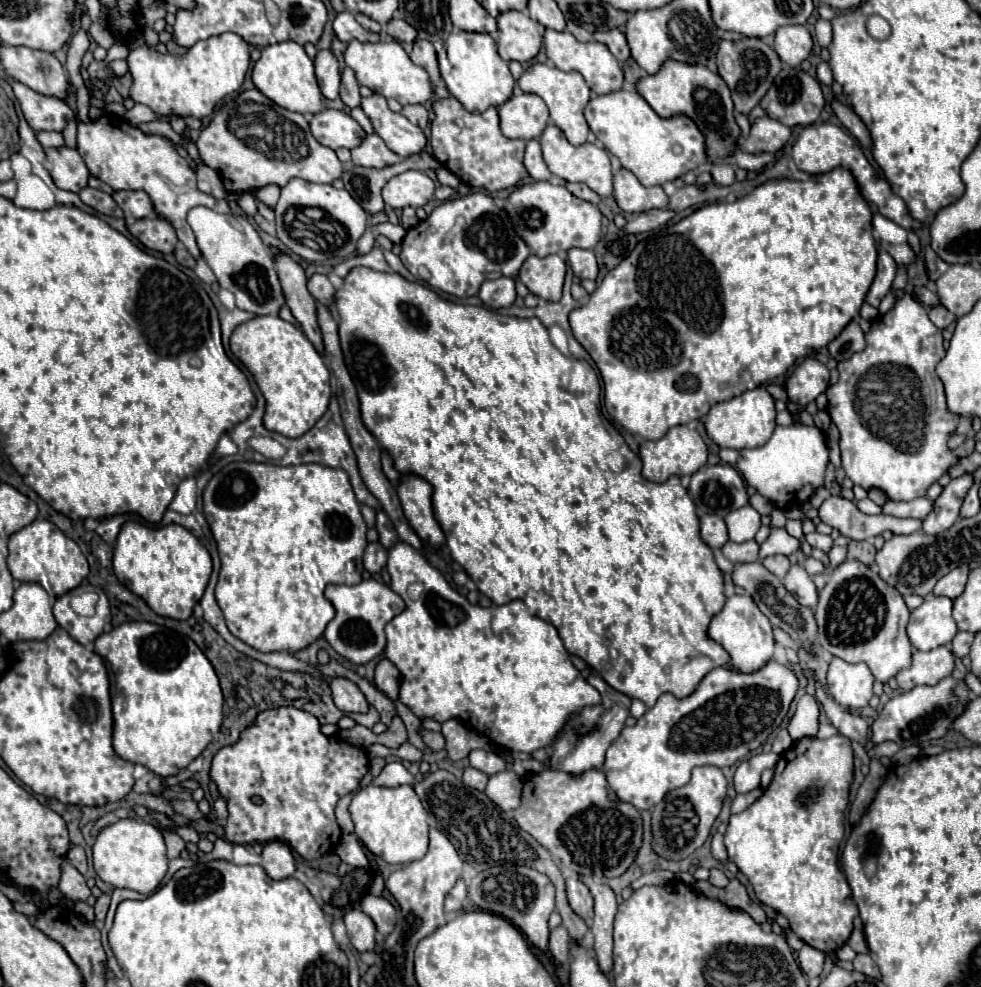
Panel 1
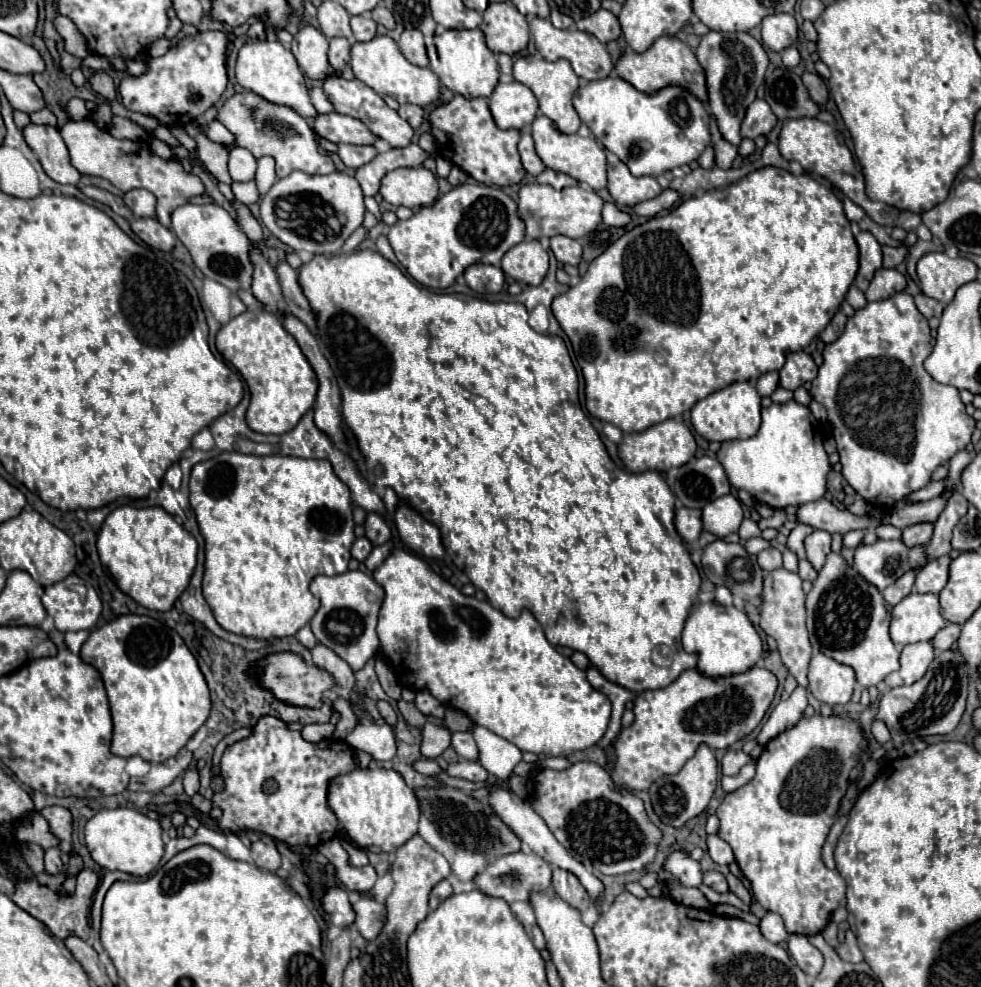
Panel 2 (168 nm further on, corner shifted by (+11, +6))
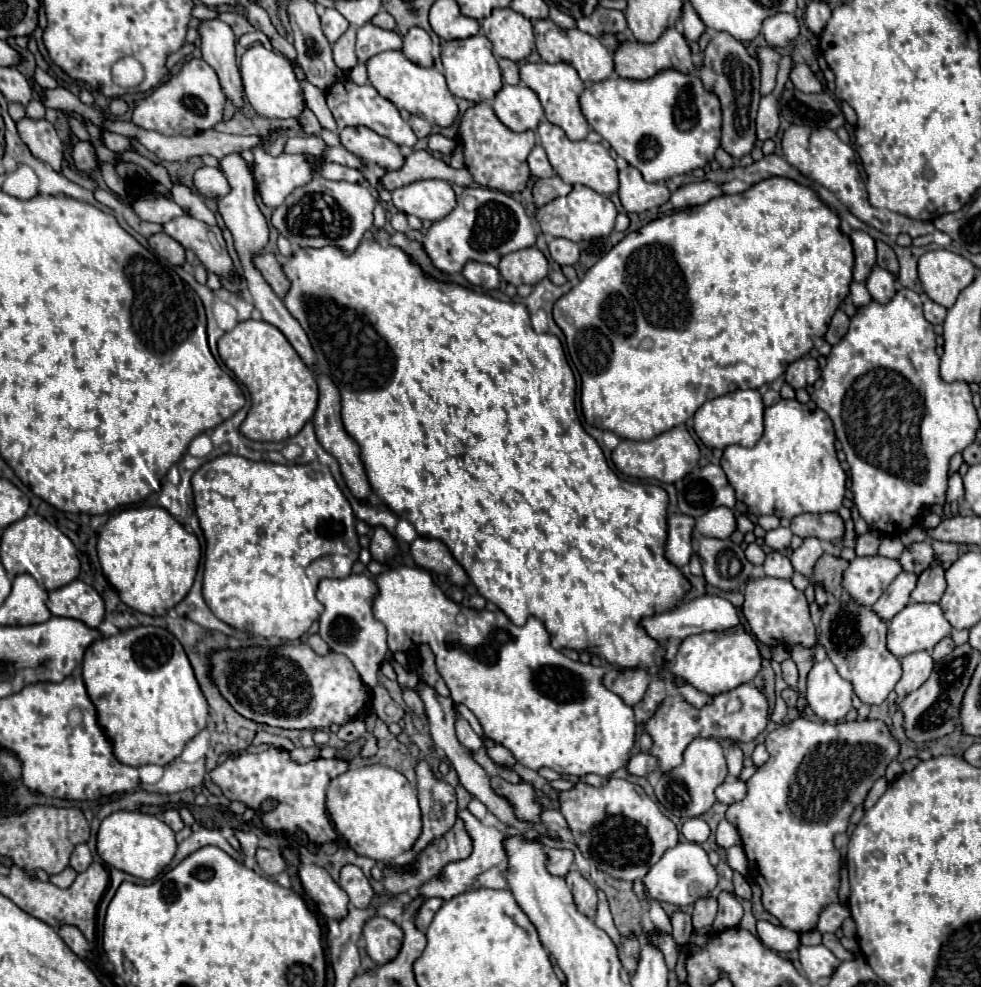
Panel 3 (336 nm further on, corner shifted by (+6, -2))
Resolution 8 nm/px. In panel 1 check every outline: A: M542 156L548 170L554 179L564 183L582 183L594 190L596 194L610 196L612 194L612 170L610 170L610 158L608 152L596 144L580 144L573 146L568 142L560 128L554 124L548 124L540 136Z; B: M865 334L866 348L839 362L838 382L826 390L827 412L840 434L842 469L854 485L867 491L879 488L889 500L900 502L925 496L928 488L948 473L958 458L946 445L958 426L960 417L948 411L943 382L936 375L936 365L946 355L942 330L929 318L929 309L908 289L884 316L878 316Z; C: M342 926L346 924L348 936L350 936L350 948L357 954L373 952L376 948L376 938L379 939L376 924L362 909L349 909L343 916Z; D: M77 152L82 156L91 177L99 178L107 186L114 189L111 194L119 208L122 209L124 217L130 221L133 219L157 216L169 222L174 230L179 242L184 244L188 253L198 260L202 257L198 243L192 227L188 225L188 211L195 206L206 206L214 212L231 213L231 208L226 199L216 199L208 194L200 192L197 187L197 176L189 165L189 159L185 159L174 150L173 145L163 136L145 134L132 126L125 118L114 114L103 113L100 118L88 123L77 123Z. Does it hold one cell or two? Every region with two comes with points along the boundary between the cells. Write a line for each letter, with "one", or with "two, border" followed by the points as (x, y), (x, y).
A: one
B: one
C: one
D: two, border (114, 191), (117, 189), (141, 189), (149, 198), (154, 215)

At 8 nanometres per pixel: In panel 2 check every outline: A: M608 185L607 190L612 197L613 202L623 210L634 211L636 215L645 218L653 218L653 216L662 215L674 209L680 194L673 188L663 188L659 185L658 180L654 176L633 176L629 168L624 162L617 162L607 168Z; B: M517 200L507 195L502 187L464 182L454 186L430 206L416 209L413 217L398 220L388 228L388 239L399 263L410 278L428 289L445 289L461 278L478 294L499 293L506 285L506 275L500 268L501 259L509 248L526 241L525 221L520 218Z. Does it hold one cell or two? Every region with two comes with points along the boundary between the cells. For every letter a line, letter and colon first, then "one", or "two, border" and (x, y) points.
A: two, border (663, 190), (659, 195), (640, 201), (632, 210)
B: two, border (499, 267), (486, 263), (471, 263), (462, 272), (461, 277)

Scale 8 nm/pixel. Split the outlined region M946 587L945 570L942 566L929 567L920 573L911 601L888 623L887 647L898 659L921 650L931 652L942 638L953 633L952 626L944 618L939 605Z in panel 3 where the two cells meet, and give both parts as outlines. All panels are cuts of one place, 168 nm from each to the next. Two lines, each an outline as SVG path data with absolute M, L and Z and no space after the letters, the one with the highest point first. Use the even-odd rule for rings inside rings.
M942 566L929 567L920 573L914 587L911 601L919 603L939 603L946 592L945 570Z
M910 601L888 623L887 647L902 659L921 650L933 651L934 646L951 633L952 626L944 618L939 603Z

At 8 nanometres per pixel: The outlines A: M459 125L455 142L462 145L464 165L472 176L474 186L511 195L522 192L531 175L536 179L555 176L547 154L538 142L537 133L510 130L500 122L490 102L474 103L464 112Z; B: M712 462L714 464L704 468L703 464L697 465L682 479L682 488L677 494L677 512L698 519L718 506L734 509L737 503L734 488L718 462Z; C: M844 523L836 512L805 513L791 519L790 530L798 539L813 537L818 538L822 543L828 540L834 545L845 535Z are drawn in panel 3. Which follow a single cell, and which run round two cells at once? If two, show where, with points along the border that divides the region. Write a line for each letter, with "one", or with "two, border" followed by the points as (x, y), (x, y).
A: two, border (538, 142), (526, 156), (527, 166), (531, 174)
B: one
C: one

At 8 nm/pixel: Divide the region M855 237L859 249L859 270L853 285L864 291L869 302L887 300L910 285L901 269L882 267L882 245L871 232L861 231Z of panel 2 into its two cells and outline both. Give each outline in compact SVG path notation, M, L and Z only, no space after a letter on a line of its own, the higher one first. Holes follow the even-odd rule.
M861 231L854 237L859 249L859 270L853 285L859 290L867 291L876 270L882 268L882 245L868 231Z
M879 268L869 283L867 291L864 291L866 300L869 302L887 300L898 292L908 290L907 284L910 285L910 282L903 270Z

